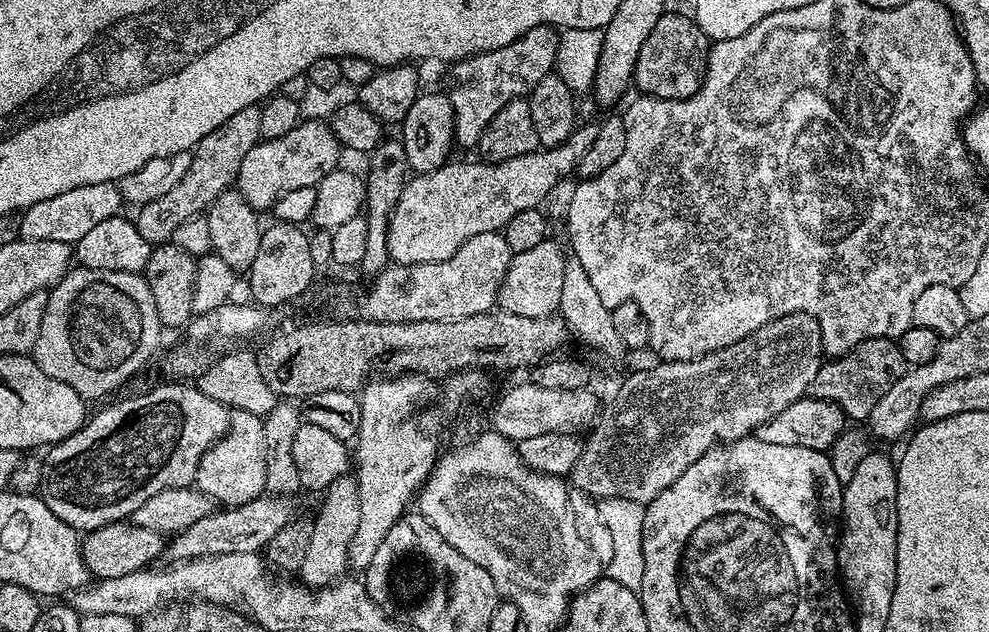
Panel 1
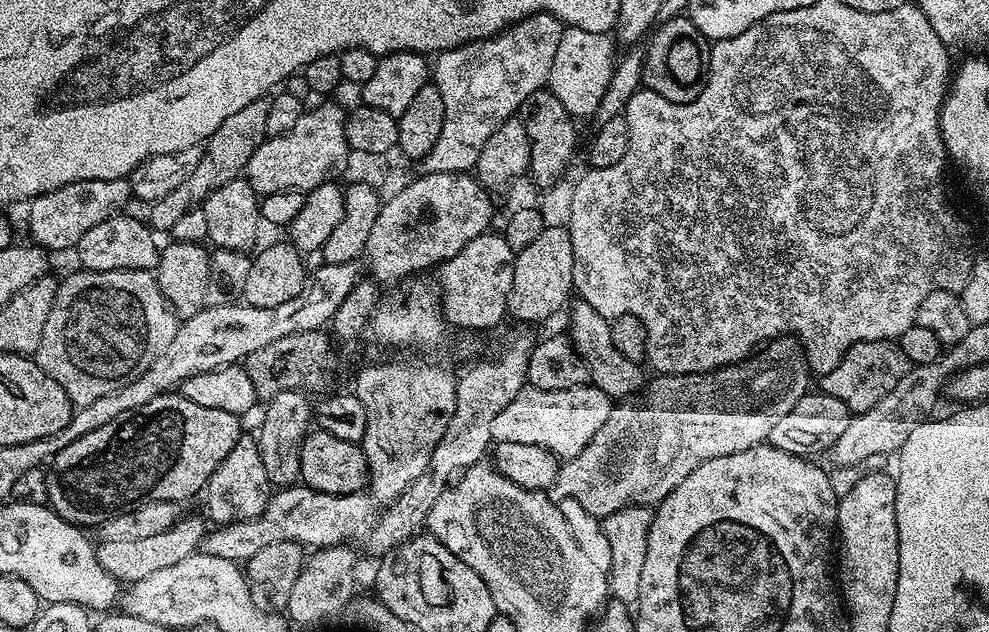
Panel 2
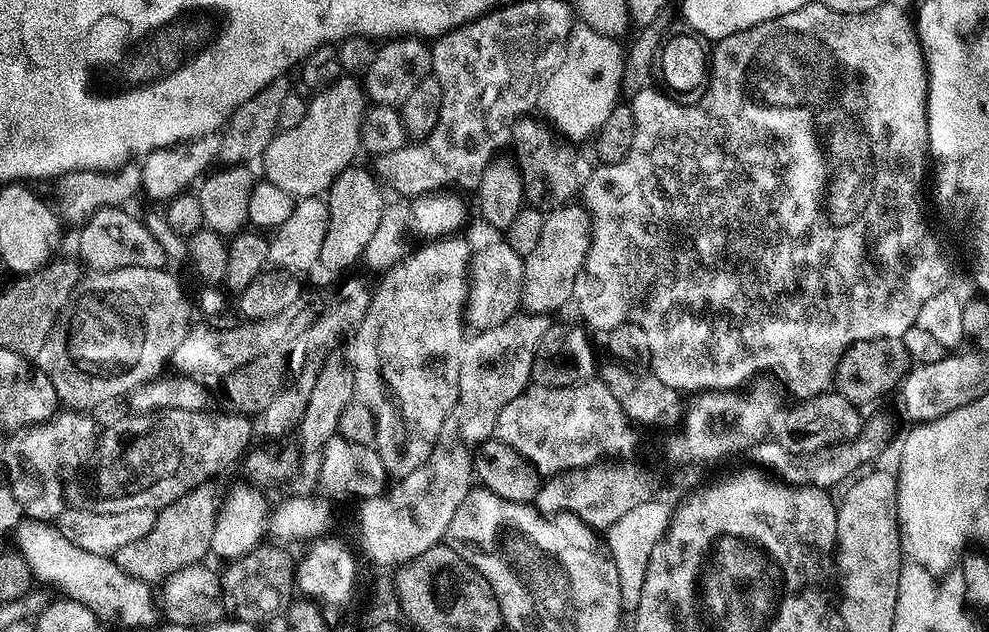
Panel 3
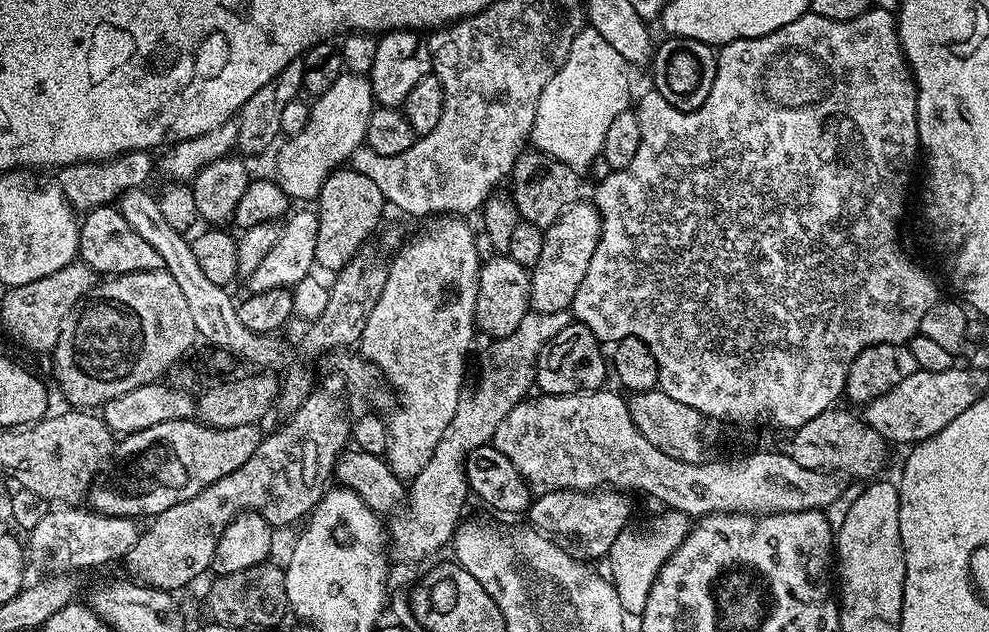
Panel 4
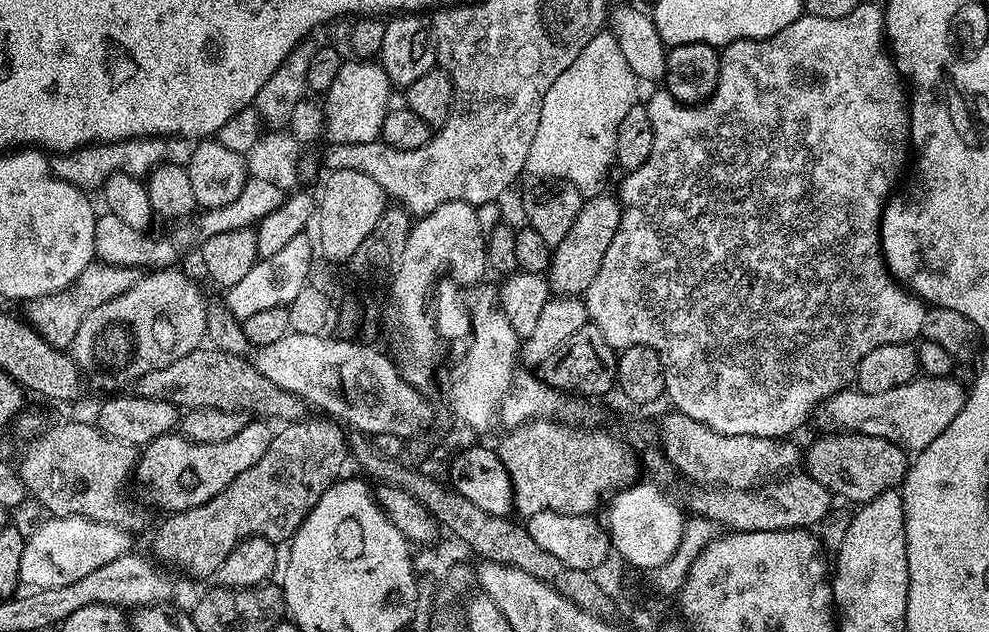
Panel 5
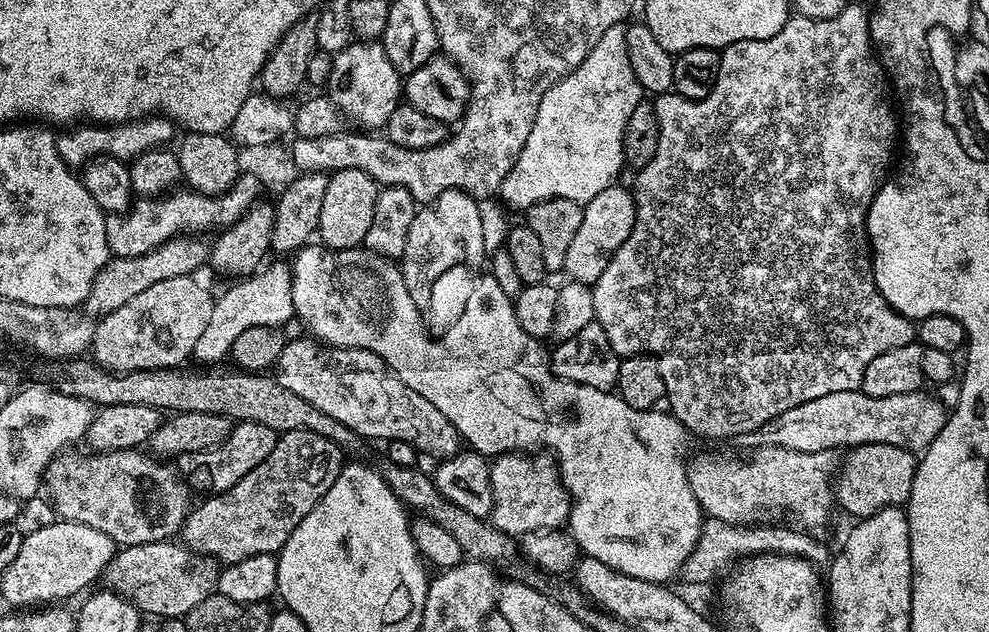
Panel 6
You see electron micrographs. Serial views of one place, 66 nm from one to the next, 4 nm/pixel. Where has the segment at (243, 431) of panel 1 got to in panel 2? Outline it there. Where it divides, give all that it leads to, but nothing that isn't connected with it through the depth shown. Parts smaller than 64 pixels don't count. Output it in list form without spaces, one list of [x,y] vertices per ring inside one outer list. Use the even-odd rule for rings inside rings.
[[[248,434],[241,435],[240,440],[226,454],[224,461],[214,470],[206,489],[208,496],[207,519],[213,525],[233,524],[239,520],[249,520],[262,512],[268,504],[274,486],[266,478],[266,466],[262,466],[262,454],[258,450],[255,439]]]

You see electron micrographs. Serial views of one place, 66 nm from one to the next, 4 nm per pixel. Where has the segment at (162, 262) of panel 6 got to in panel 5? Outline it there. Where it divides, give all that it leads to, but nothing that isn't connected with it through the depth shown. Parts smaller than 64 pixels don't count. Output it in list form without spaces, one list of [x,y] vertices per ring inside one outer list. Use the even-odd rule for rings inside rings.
[[[93,262],[82,270],[82,274],[76,279],[71,288],[66,288],[62,292],[51,292],[45,296],[39,296],[27,301],[28,316],[27,323],[31,324],[39,336],[43,336],[44,341],[50,346],[61,350],[67,349],[71,345],[74,334],[78,330],[82,317],[89,309],[102,306],[110,302],[118,294],[130,290],[138,279],[137,269],[123,268],[103,262]]]

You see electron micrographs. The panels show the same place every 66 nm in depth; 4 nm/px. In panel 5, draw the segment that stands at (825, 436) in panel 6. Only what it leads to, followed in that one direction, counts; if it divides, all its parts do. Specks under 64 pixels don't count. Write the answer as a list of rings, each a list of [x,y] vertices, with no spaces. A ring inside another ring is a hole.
[[[921,375],[906,386],[886,390],[886,394],[862,394],[855,390],[837,392],[824,401],[822,413],[832,427],[829,429],[889,440],[905,452],[915,454],[930,446],[930,442],[934,442],[954,418],[958,418],[965,395],[965,385],[960,385],[956,378]]]

